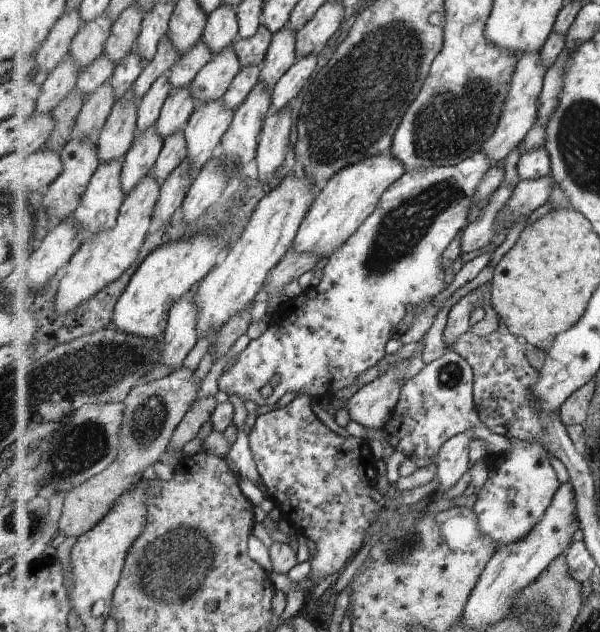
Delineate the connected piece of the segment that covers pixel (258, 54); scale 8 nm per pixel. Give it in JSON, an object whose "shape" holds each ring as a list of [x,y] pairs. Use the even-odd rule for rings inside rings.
{"shape":[[[264,24],[254,36],[247,39],[239,38],[234,48],[243,68],[264,63],[272,41],[273,32]]]}

